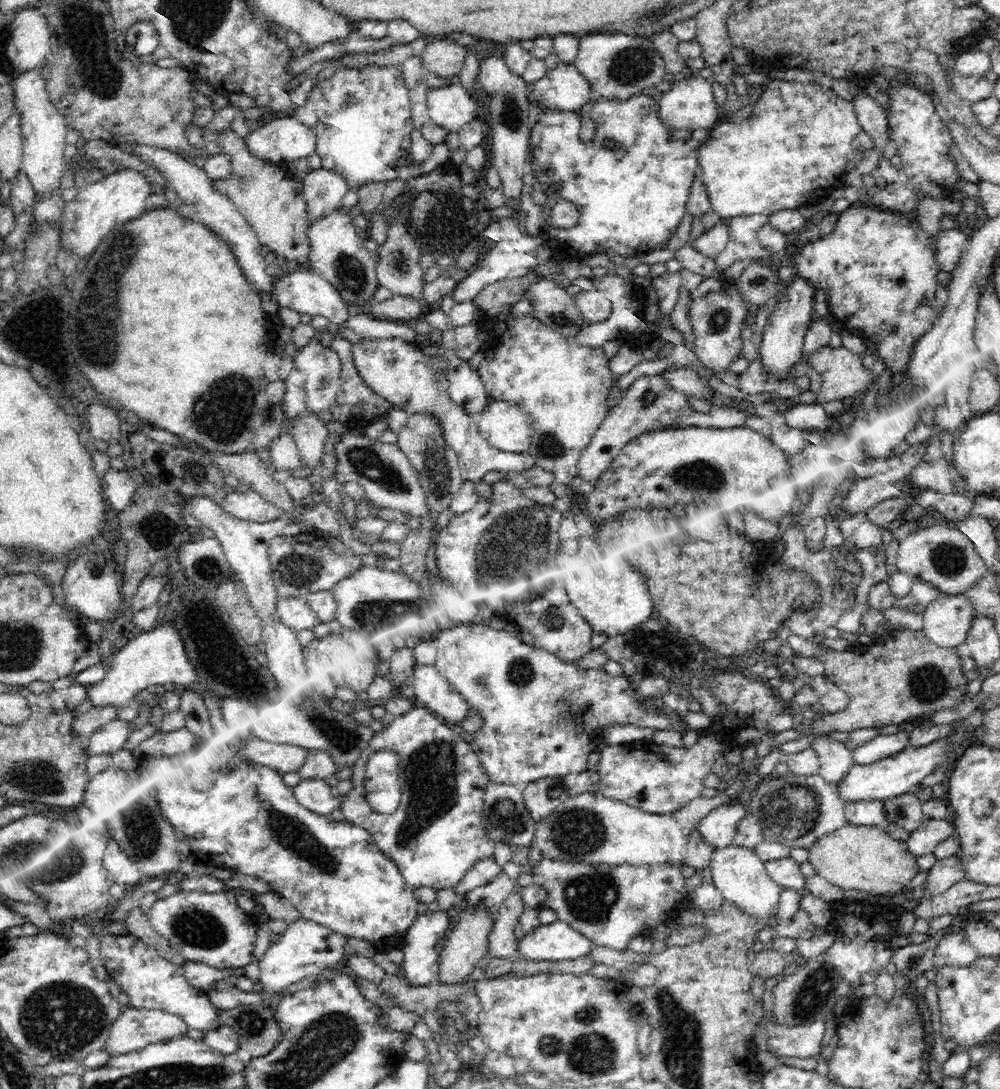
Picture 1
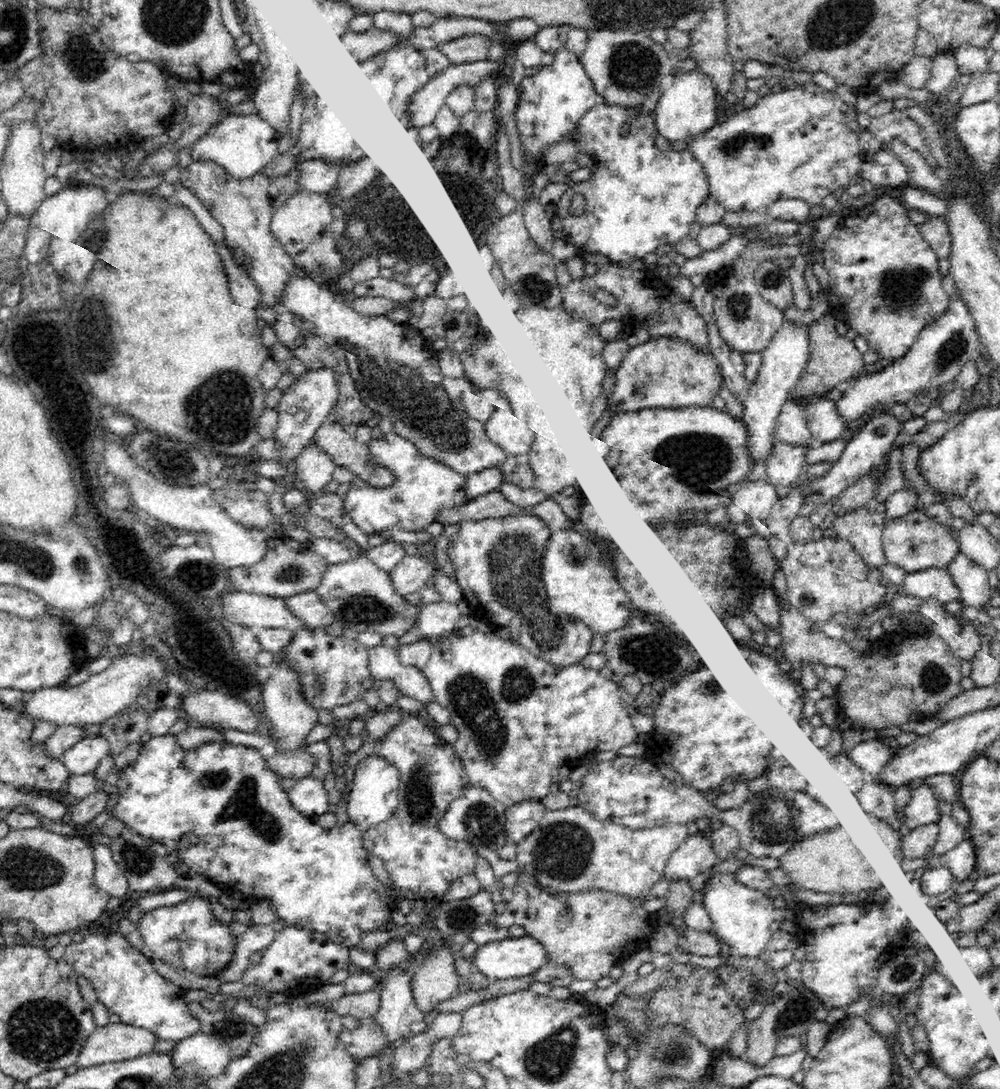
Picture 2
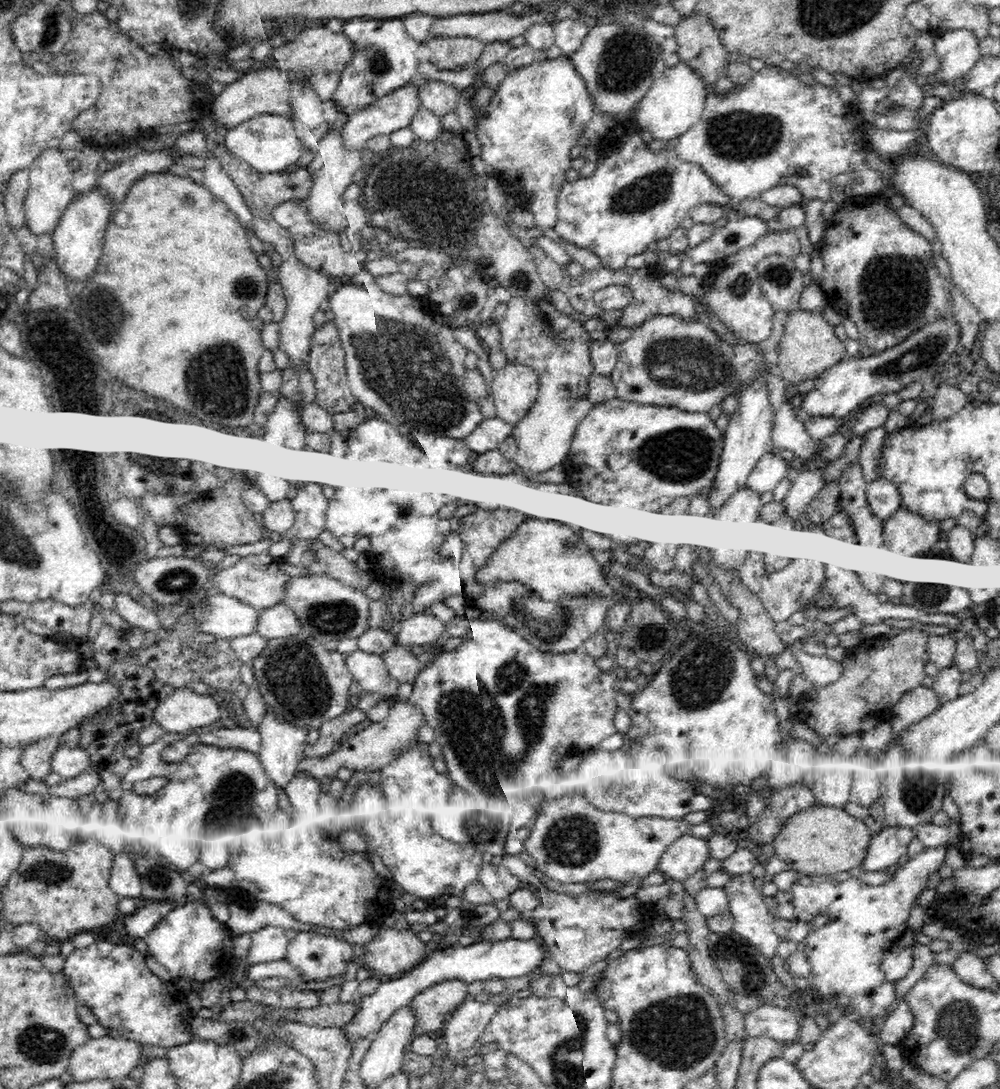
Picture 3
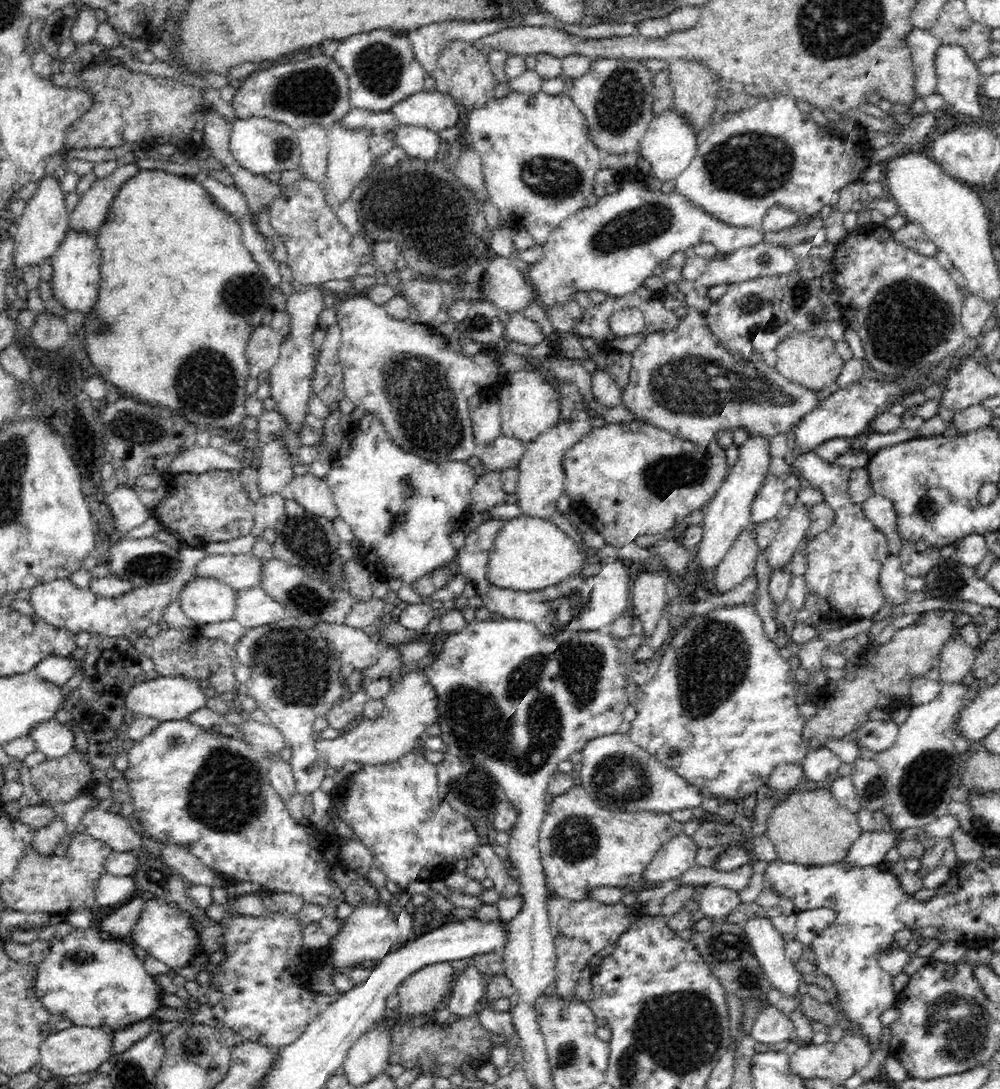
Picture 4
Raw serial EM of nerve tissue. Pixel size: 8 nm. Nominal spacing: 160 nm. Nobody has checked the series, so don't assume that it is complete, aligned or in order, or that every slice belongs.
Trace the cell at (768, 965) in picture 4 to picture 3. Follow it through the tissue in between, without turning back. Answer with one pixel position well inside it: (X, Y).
(751, 918)

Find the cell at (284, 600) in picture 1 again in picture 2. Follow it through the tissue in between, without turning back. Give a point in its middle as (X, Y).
(262, 613)

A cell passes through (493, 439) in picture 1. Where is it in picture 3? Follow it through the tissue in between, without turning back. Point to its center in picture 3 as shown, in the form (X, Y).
(514, 388)

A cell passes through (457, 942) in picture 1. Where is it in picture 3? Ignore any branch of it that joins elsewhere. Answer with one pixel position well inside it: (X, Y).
(432, 1007)

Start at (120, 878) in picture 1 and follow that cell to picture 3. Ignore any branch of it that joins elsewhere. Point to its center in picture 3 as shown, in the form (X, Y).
(124, 880)

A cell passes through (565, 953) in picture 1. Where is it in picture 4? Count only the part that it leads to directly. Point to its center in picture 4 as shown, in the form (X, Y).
(305, 1068)

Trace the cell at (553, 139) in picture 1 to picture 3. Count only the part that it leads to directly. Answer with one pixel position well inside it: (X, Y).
(634, 197)

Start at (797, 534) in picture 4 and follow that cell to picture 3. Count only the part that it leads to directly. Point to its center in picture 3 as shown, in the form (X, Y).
(806, 486)

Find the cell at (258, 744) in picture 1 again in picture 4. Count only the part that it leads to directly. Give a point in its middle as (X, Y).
(411, 707)

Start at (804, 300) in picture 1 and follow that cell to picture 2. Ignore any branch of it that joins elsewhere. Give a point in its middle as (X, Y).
(784, 361)

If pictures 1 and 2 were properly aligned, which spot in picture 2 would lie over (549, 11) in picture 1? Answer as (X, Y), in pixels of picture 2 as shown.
(561, 2)

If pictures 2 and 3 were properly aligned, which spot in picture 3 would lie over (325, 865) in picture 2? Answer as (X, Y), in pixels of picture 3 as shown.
(332, 872)

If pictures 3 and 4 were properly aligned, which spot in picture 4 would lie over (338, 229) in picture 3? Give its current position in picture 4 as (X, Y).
(335, 234)

